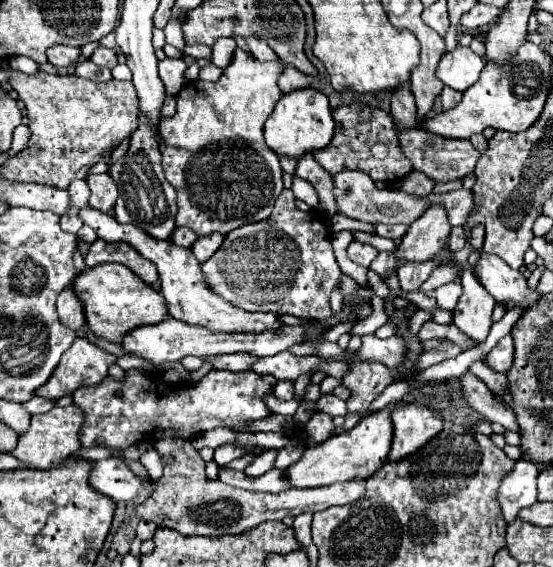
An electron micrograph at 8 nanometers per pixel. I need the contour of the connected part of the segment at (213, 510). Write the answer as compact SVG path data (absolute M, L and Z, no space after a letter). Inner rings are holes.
M168 437L160 439L154 449L158 451L158 455L172 459L164 465L164 475L154 481L154 493L140 507L136 507L136 517L140 521L154 521L160 527L178 529L178 533L182 535L234 535L270 519L284 519L286 515L296 517L304 511L316 513L332 505L348 505L362 499L362 493L366 493L366 481L362 479L314 489L290 489L278 495L236 489L224 485L222 481L212 481L206 477L204 459L198 455L190 441Z

